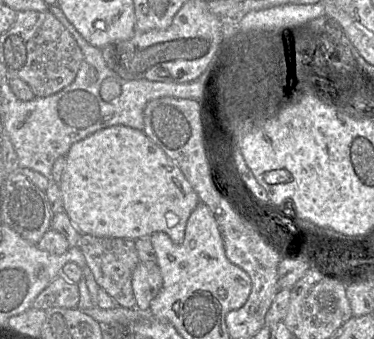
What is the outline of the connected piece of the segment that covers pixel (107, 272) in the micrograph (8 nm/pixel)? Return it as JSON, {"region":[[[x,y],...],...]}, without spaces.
{"region":[[[83,234],[78,242],[78,247],[82,251],[96,283],[109,294],[117,305],[124,308],[136,306],[132,290],[132,272],[140,260],[135,241],[128,238],[95,237]]]}

